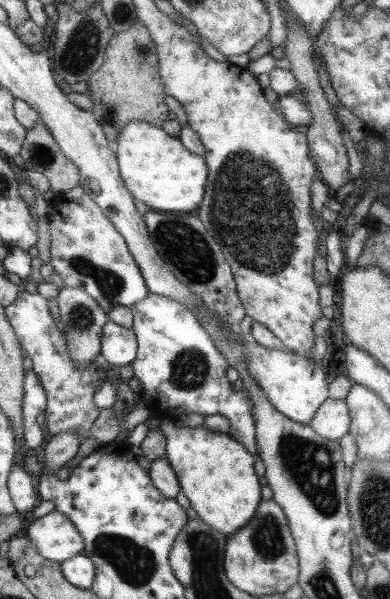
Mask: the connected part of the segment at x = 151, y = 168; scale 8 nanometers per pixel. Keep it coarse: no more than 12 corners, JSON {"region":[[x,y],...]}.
{"region":[[134,120],[116,149],[126,188],[149,210],[202,204],[205,157]]}

